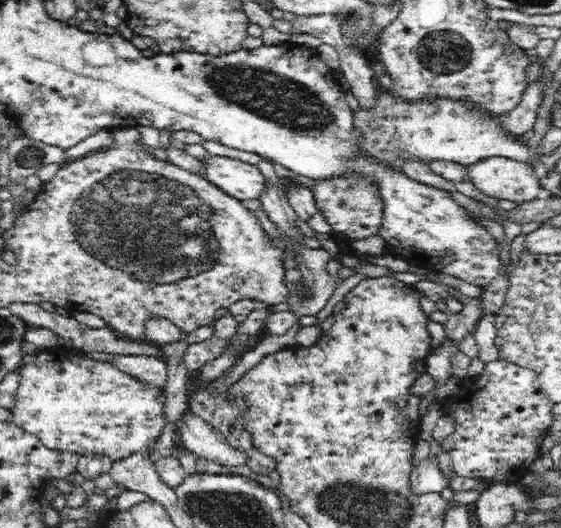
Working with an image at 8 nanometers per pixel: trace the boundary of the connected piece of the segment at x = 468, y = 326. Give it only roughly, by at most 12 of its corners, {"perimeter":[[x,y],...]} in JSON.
{"perimeter":[[470,297],[460,313],[448,315],[447,338],[458,344],[477,332],[484,314],[479,298]]}

